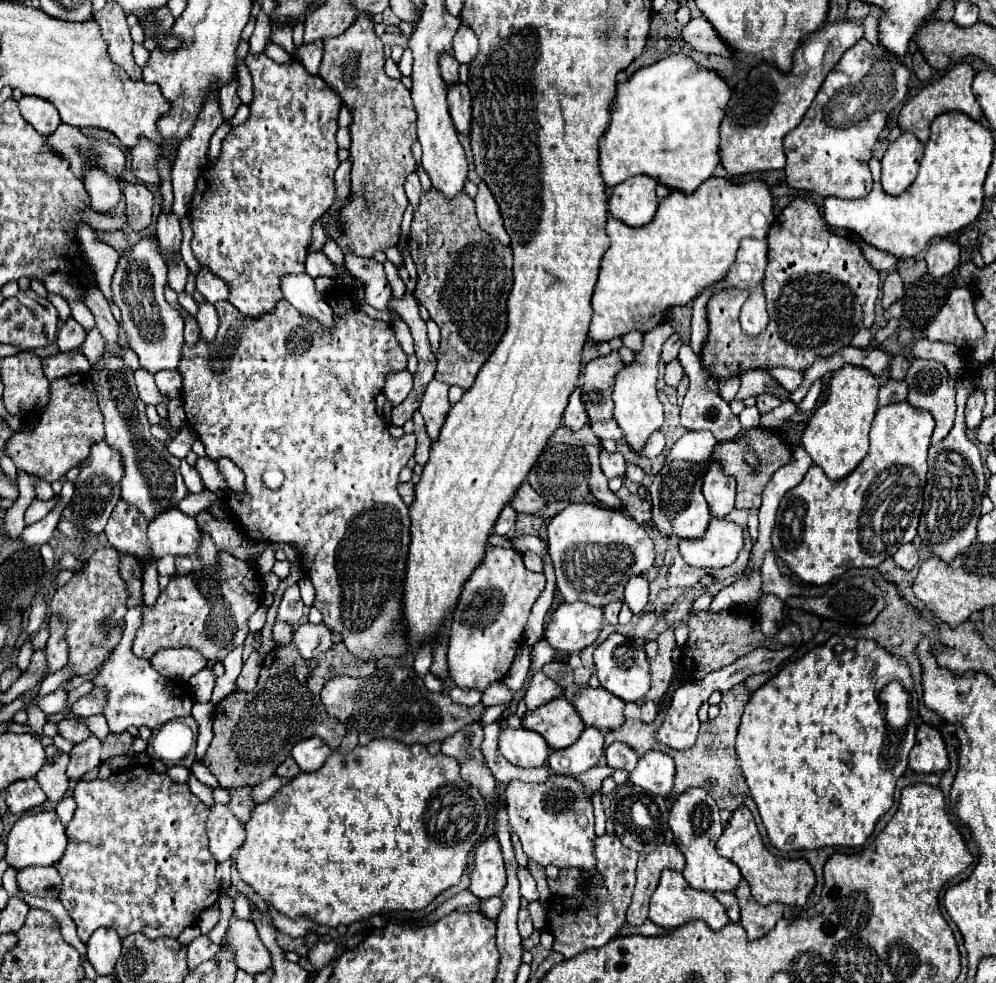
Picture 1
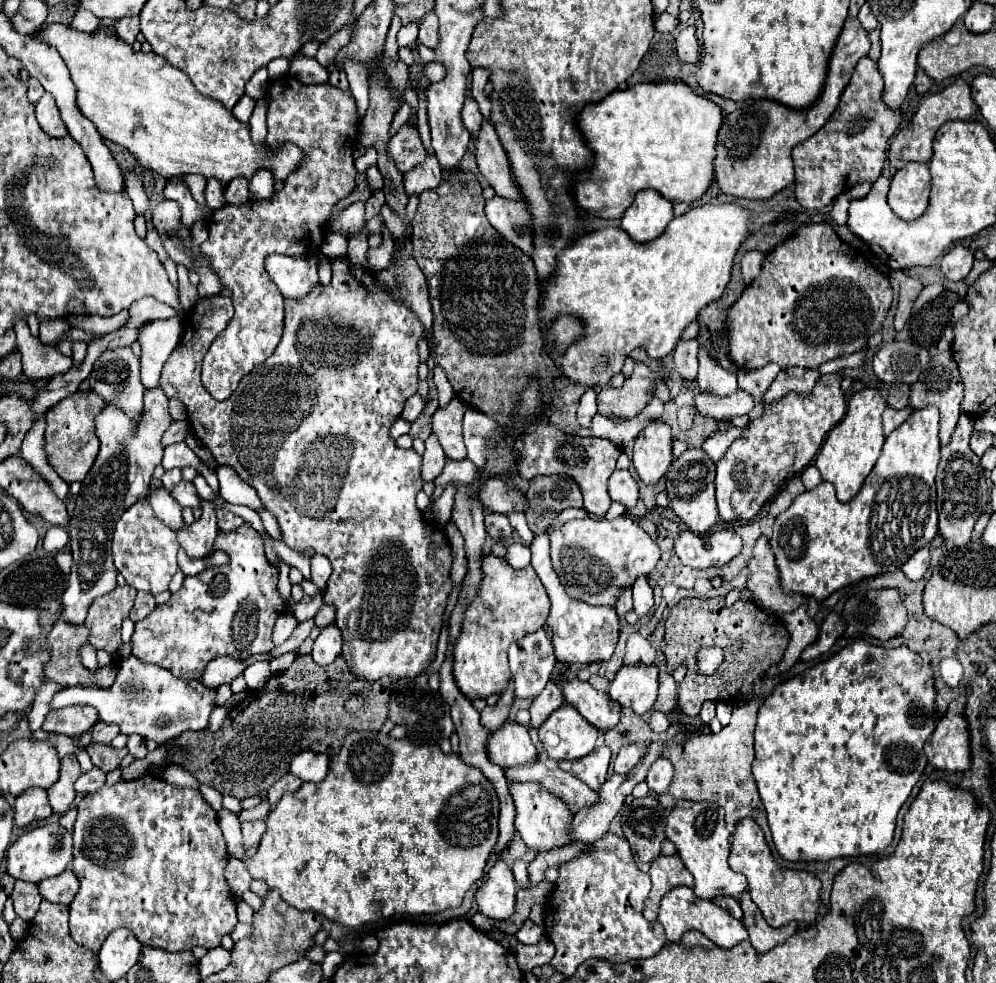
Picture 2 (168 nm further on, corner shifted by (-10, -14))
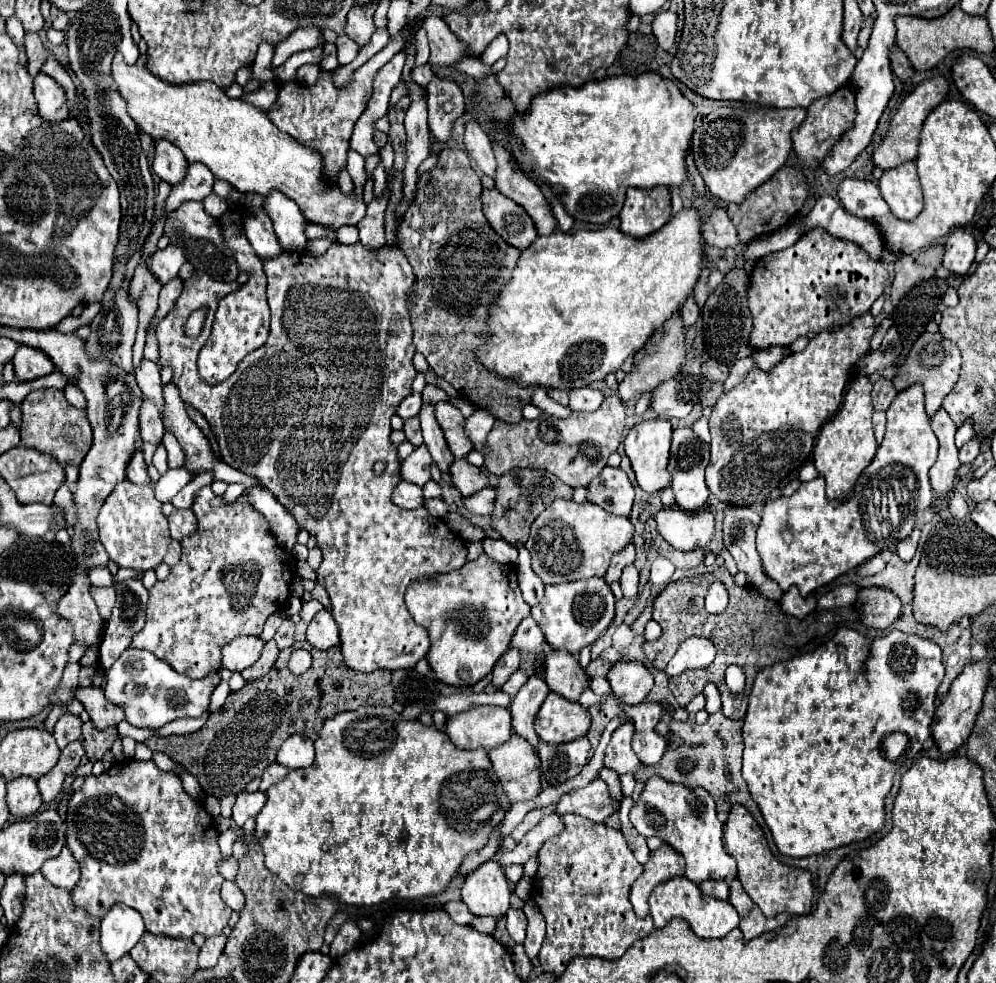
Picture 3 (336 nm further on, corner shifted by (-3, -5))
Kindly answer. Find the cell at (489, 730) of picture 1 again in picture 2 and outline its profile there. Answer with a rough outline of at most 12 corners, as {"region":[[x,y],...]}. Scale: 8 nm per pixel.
{"region":[[540,757],[506,771],[510,783],[540,783],[572,811],[596,795],[558,763]]}

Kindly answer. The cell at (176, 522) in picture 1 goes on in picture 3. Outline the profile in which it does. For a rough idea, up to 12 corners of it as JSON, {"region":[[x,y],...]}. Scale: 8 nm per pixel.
{"region":[[135,450],[127,466],[127,478],[149,486],[143,452]]}

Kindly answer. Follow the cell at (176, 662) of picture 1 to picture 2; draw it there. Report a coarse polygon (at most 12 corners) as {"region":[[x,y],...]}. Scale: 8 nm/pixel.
{"region":[[228,657],[210,661],[200,683],[218,687],[242,675],[244,661]]}

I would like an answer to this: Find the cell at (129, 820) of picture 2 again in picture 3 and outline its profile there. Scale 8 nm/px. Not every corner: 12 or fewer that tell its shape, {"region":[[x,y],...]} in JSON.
{"region":[[155,762],[67,806],[73,902],[221,934],[213,818]]}

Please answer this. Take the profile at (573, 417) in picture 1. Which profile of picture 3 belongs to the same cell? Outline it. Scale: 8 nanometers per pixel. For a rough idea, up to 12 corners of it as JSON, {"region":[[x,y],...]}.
{"region":[[591,386],[569,392],[569,408],[593,412],[603,394]]}

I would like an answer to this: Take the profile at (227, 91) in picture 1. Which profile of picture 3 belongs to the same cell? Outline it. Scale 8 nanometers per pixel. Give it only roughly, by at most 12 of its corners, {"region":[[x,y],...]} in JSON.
{"region":[[275,82],[241,96],[259,110],[269,110],[277,98]]}

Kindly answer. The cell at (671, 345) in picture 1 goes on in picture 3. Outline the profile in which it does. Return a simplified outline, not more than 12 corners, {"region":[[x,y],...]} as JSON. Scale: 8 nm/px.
{"region":[[693,292],[685,300],[681,314],[687,328],[697,322],[699,306]]}

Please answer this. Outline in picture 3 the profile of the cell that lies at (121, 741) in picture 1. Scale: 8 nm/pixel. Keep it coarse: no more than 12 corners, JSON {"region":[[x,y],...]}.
{"region":[[83,724],[81,744],[89,762],[101,760],[117,740],[117,728]]}

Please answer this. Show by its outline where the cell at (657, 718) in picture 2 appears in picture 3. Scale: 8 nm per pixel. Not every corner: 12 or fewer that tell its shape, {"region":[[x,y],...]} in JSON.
{"region":[[657,702],[625,706],[633,716],[633,750],[643,764],[657,764],[668,747],[655,726]]}

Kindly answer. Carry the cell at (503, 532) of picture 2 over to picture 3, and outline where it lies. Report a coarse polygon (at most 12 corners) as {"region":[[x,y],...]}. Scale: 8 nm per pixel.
{"region":[[483,488],[463,498],[473,514],[493,512],[493,488]]}

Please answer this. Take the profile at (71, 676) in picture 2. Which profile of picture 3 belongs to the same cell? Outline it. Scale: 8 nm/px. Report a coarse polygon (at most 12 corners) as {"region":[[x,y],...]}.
{"region":[[79,574],[59,600],[75,640],[101,642],[101,620],[87,574]]}

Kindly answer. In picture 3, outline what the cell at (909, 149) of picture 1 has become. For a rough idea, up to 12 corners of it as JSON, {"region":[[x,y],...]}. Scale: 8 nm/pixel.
{"region":[[915,162],[883,172],[879,192],[891,212],[913,220],[923,210]]}

